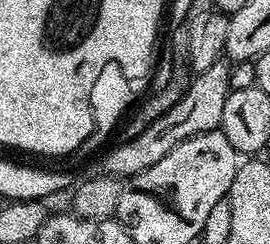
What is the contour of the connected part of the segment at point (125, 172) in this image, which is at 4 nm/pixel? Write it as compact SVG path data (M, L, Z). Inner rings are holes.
M226 61L213 63L208 69L197 72L189 80L189 86L178 101L163 116L148 125L138 137L121 140L119 147L114 147L106 155L105 170L115 177L129 177L144 173L144 169L156 165L164 153L176 149L180 141L205 131L217 131L221 128L224 117L224 101L230 96L231 64Z

